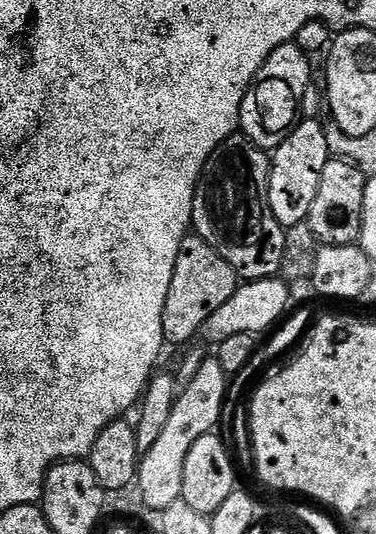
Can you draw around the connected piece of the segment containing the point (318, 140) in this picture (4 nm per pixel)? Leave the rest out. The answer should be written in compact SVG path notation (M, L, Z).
M303 119L295 124L285 142L273 149L268 198L272 214L282 223L283 228L296 226L309 217L316 190L320 186L320 174L324 174L324 166L331 159L325 131L319 119Z

